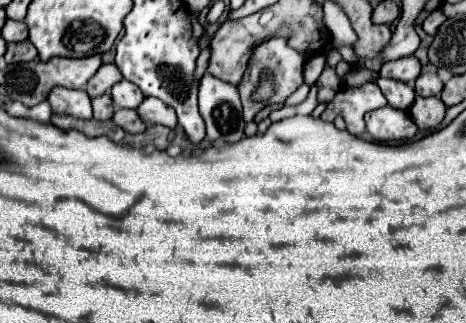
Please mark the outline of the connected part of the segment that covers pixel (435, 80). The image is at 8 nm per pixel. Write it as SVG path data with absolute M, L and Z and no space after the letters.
M426 72L426 74L420 74L414 88L416 88L416 94L418 96L438 96L442 92L442 80L436 76L436 72Z

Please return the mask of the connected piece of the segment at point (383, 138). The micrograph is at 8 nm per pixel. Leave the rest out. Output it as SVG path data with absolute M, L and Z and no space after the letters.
M384 106L366 114L366 130L378 142L394 142L414 138L418 128L408 112Z

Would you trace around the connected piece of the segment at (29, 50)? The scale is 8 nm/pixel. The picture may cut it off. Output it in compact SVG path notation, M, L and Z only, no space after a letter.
M30 40L24 42L16 42L16 44L8 44L8 50L4 54L4 60L8 64L18 64L18 62L30 62L38 56L36 48L32 46Z

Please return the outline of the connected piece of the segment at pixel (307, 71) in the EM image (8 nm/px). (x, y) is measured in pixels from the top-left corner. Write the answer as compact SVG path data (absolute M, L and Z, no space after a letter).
M316 54L316 56L312 56L312 58L306 60L306 64L304 64L304 82L308 86L314 86L316 84L318 76L324 70L324 62L326 62L326 58L322 54Z

